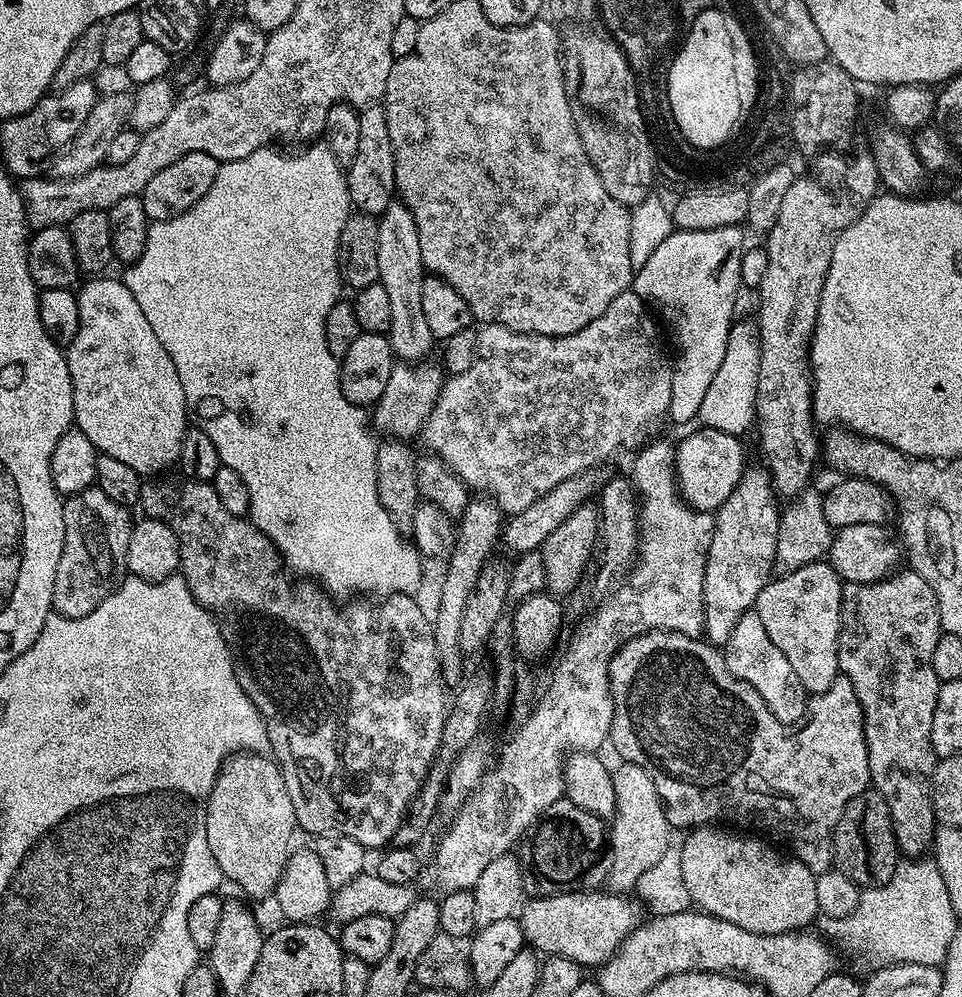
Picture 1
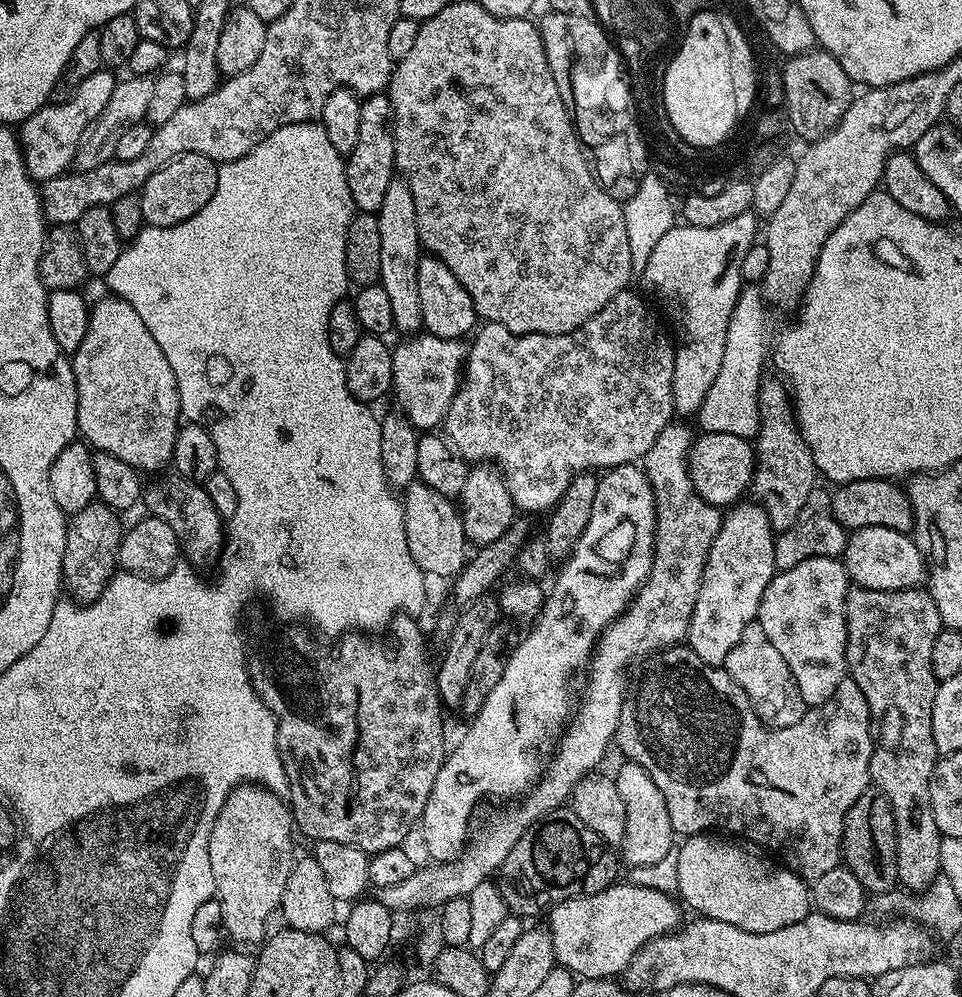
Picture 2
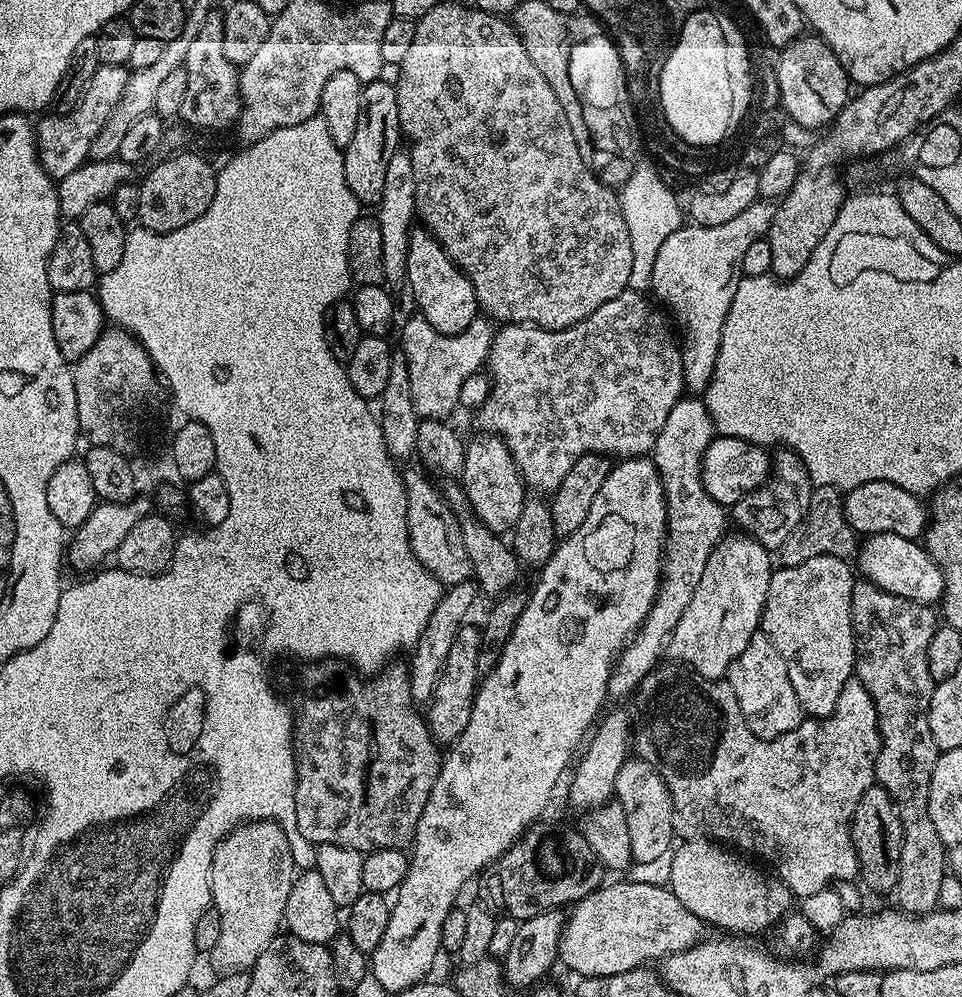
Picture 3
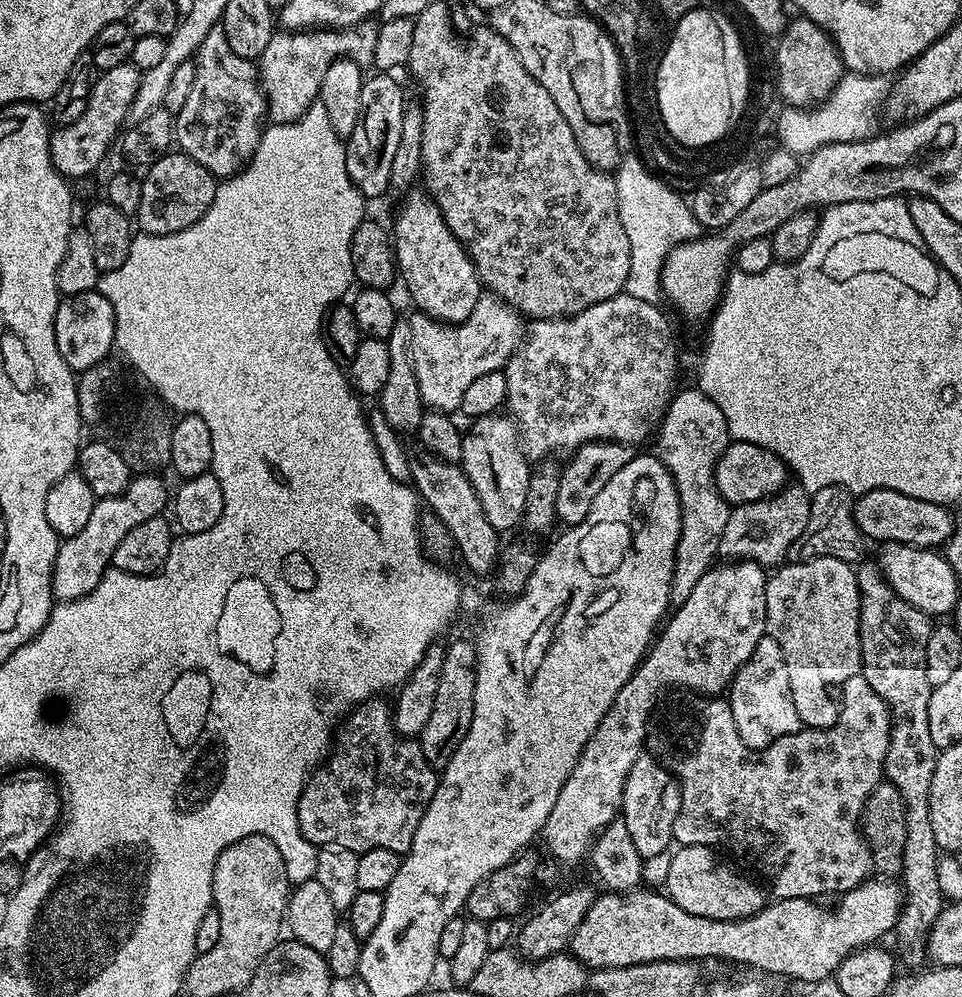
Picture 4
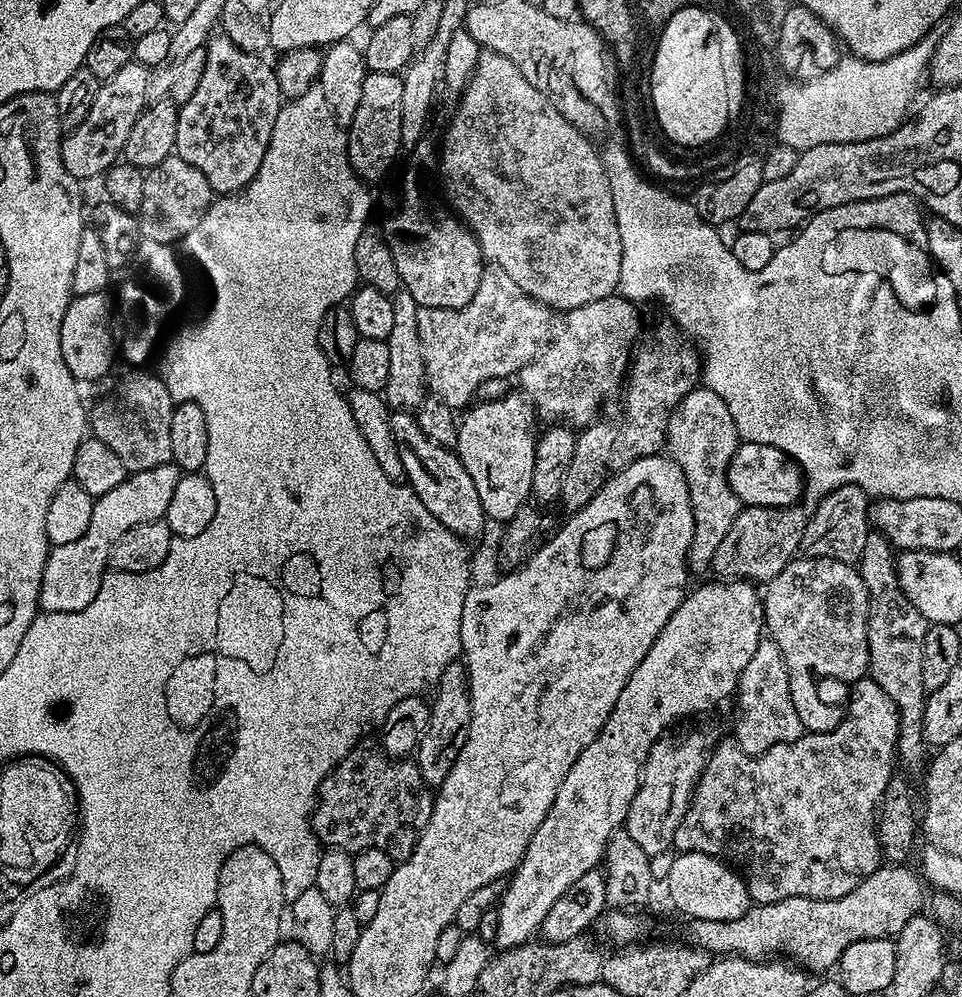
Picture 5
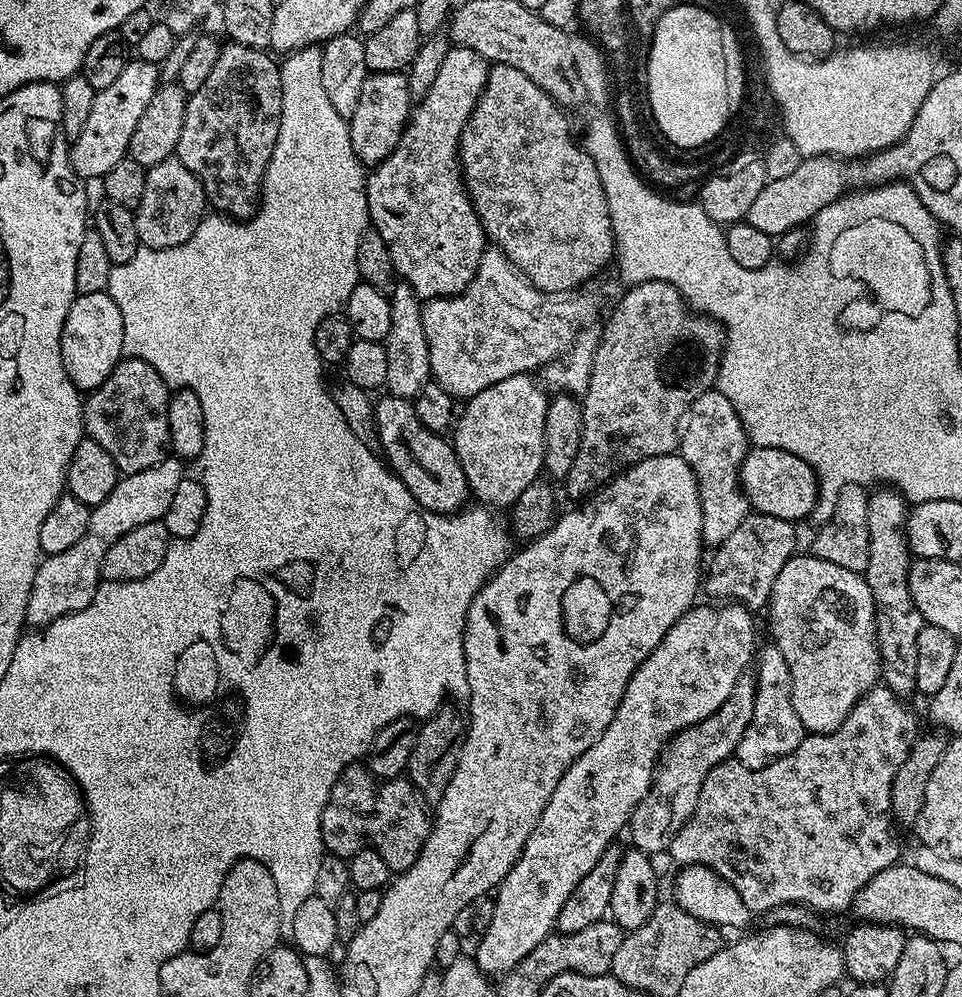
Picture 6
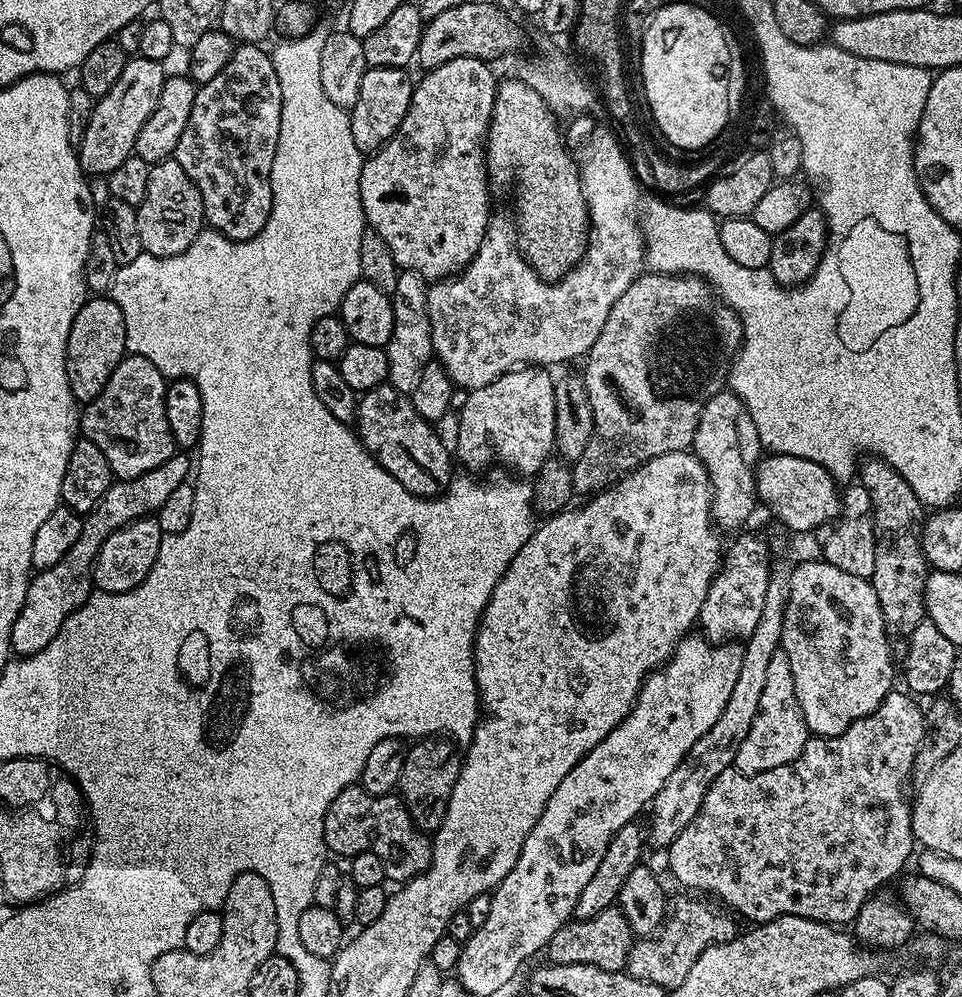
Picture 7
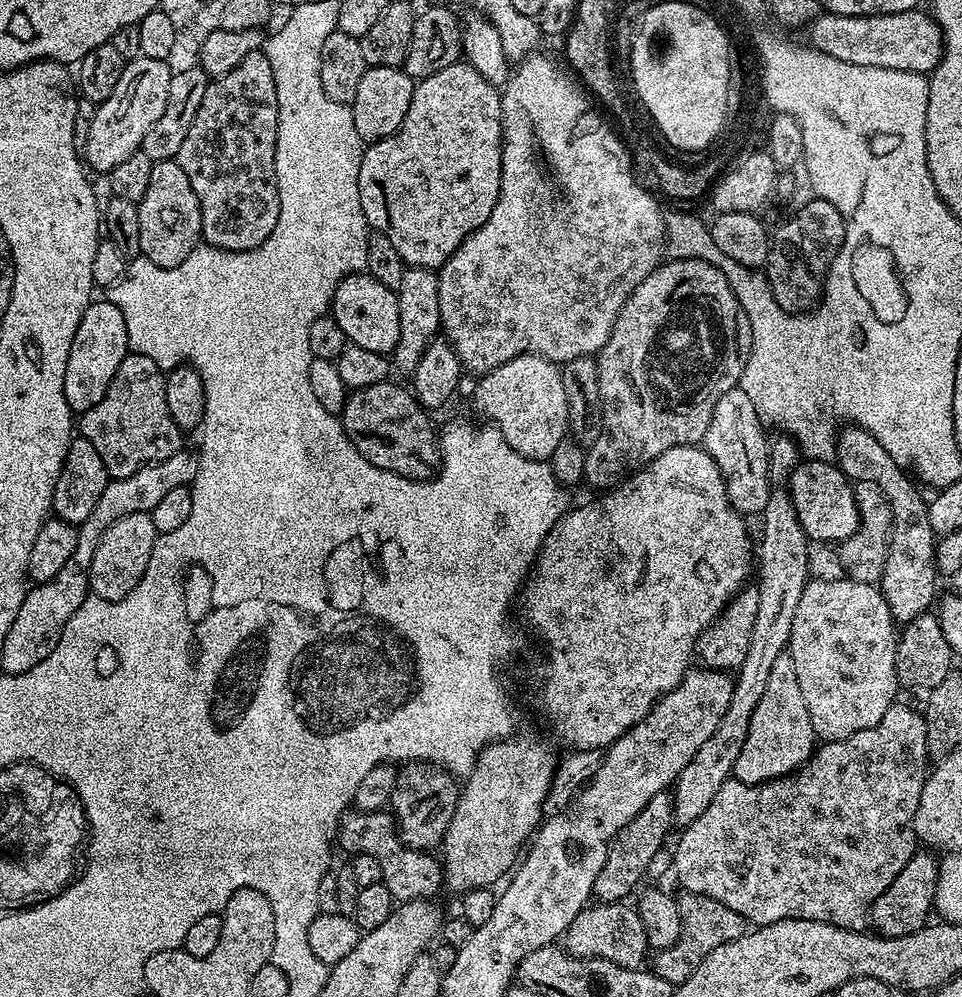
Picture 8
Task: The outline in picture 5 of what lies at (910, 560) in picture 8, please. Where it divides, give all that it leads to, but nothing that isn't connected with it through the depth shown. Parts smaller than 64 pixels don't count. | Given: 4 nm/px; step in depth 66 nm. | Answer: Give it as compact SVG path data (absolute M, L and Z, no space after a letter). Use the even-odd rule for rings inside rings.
M869 531L858 571L868 595L867 675L874 682L878 682L882 690L886 690L890 702L894 702L898 710L900 729L896 743L896 759L899 767L901 769L904 767L903 771L908 773L916 772L920 767L921 771L930 756L929 745L924 739L924 715L928 693L925 692L922 682L922 641L926 639L929 623L918 610L918 606L914 606L914 602L906 598L898 582L896 558L897 553L891 542L879 532Z

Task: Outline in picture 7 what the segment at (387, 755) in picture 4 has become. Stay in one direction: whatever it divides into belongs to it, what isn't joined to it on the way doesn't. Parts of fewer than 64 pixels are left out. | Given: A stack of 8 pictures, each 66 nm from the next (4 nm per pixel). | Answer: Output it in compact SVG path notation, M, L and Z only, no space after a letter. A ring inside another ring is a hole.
M353 786L342 790L334 802L326 810L324 819L324 844L328 847L329 853L351 858L363 852L373 852L382 858L385 877L389 881L393 880L393 885L399 886L408 883L409 880L420 876L432 865L432 842L425 833L419 831L412 823L408 807L399 795L389 794L386 796L372 796L365 788Z

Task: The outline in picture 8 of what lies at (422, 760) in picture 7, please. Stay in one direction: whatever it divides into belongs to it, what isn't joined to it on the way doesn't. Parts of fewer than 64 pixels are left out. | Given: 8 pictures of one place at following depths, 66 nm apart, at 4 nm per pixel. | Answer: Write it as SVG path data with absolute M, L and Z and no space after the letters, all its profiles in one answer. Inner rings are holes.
M405 763L396 773L394 794L390 805L402 842L420 852L439 849L444 843L444 835L450 826L450 818L454 818L460 789L461 785L457 777L445 768L441 768L439 764Z

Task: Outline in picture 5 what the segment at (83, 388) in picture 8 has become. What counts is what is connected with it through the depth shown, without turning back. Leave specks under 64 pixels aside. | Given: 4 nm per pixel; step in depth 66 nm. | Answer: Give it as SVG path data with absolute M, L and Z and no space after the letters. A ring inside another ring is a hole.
M104 292L73 296L62 318L62 358L77 382L100 380L112 368L112 351L117 351L118 340L112 337L112 304Z

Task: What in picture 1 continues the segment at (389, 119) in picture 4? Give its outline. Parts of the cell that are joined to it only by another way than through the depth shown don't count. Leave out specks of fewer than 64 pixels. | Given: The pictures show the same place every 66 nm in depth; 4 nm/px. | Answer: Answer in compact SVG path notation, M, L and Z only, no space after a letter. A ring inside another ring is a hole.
M379 103L369 104L360 112L358 154L354 154L354 162L347 165L348 198L355 211L364 212L368 216L379 218L397 195L394 178L394 146L390 146L390 129L386 126L386 114Z

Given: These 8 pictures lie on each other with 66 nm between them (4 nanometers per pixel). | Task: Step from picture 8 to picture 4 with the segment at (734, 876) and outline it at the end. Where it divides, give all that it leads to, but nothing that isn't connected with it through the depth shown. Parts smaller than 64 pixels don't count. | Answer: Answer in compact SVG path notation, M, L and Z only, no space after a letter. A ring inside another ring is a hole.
M862 674L845 682L842 685L842 692L844 692L844 700L842 699L840 704L840 717L838 722L834 722L834 726L829 728L801 727L799 732L790 734L786 738L778 738L776 744L763 750L750 749L746 746L746 742L742 742L742 738L738 734L738 726L734 726L734 714L730 710L727 699L709 698L704 694L688 694L685 695L685 700L678 701L668 716L668 728L660 728L657 732L655 729L646 741L647 751L676 777L680 786L680 813L678 818L674 818L673 841L680 846L697 844L719 850L721 853L729 852L729 854L724 854L729 857L737 856L738 859L753 864L768 879L769 889L767 888L767 891L769 893L772 891L776 900L821 898L820 896L828 896L831 892L843 894L869 879L870 873L873 871L872 855L860 830L860 816L864 812L866 798L870 798L874 786L881 784L884 776L886 750L890 746L892 716L888 713L886 702L882 702L882 698L878 698L878 694L874 694L874 686L870 686L870 682L866 682L866 678Z

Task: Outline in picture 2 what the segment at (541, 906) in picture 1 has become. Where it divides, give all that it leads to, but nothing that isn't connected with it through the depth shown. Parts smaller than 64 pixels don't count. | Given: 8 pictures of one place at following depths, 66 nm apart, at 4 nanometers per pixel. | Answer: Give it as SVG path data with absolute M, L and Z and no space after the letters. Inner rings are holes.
M617 882L589 896L572 896L569 900L559 901L551 905L549 912L552 913L546 921L548 933L554 942L556 963L559 967L568 969L576 978L606 980L619 977L628 963L642 950L642 946L681 927L679 907L681 905L669 893L650 890L631 882Z

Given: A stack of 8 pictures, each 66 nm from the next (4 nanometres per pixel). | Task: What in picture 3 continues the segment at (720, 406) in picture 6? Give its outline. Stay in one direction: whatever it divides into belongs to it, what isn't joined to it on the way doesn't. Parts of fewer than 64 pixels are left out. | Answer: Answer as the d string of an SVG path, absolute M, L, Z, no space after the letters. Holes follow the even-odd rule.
M700 398L680 399L674 410L670 410L662 430L658 430L650 459L662 478L668 507L668 533L664 536L660 589L656 591L656 600L652 603L652 609L643 626L629 640L628 647L621 652L612 667L612 677L608 683L609 697L631 697L642 678L646 678L646 674L661 663L672 631L678 626L678 620L682 618L686 606L690 606L690 598L694 598L694 590L702 578L702 570L706 570L710 554L725 535L725 505L714 502L714 498L706 494L706 486L702 482L702 458L716 435L716 427Z

